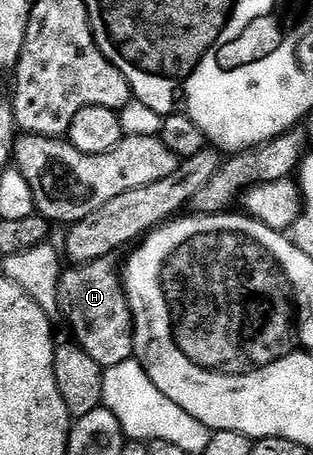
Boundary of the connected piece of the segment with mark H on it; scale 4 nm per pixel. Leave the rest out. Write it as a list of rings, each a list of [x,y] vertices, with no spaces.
[[[111,255],[102,257],[93,263],[85,263],[75,269],[65,270],[60,277],[60,310],[63,318],[68,318],[72,326],[74,342],[81,347],[98,365],[103,368],[121,365],[123,362],[133,358],[136,346],[134,345],[134,324],[132,321],[132,310],[128,304],[128,294],[124,292],[124,280],[118,270],[117,260]]]

